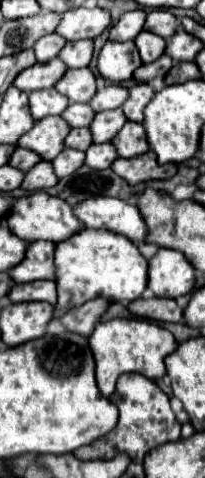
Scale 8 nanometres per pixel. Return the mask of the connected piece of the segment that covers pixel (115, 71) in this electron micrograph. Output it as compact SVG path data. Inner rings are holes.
M105 42L97 58L97 70L103 78L113 82L129 80L141 64L133 42Z

